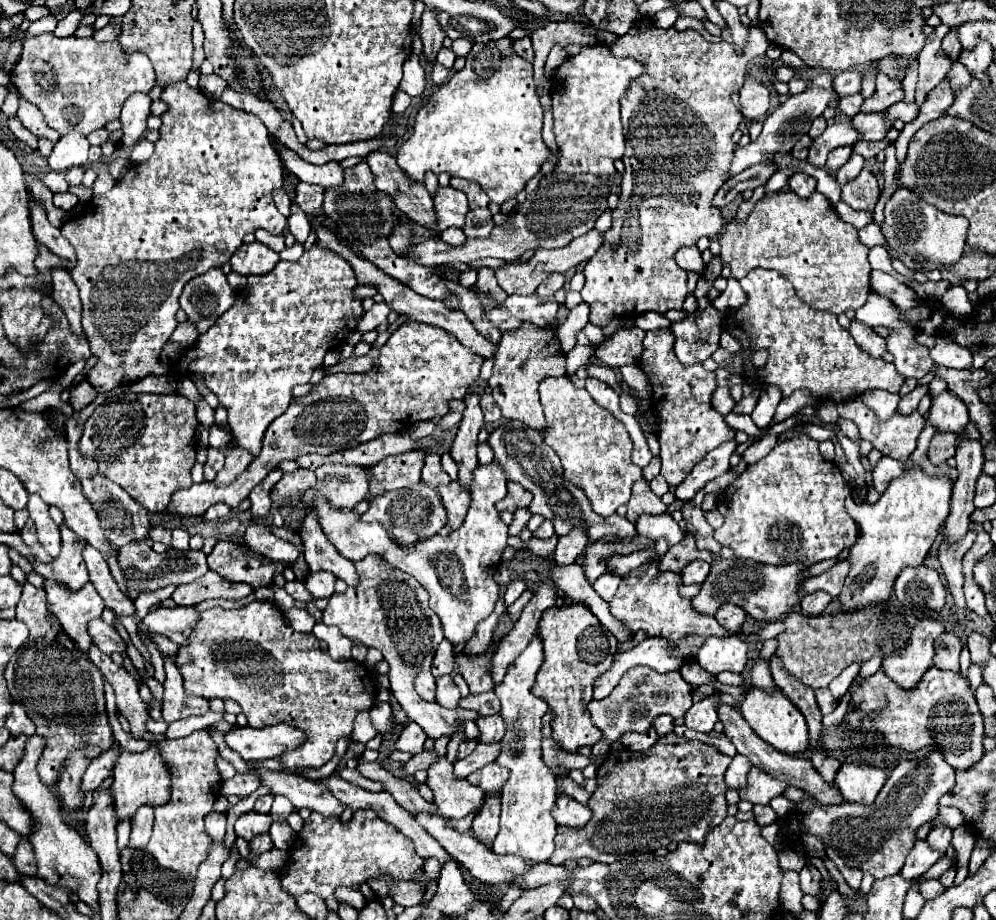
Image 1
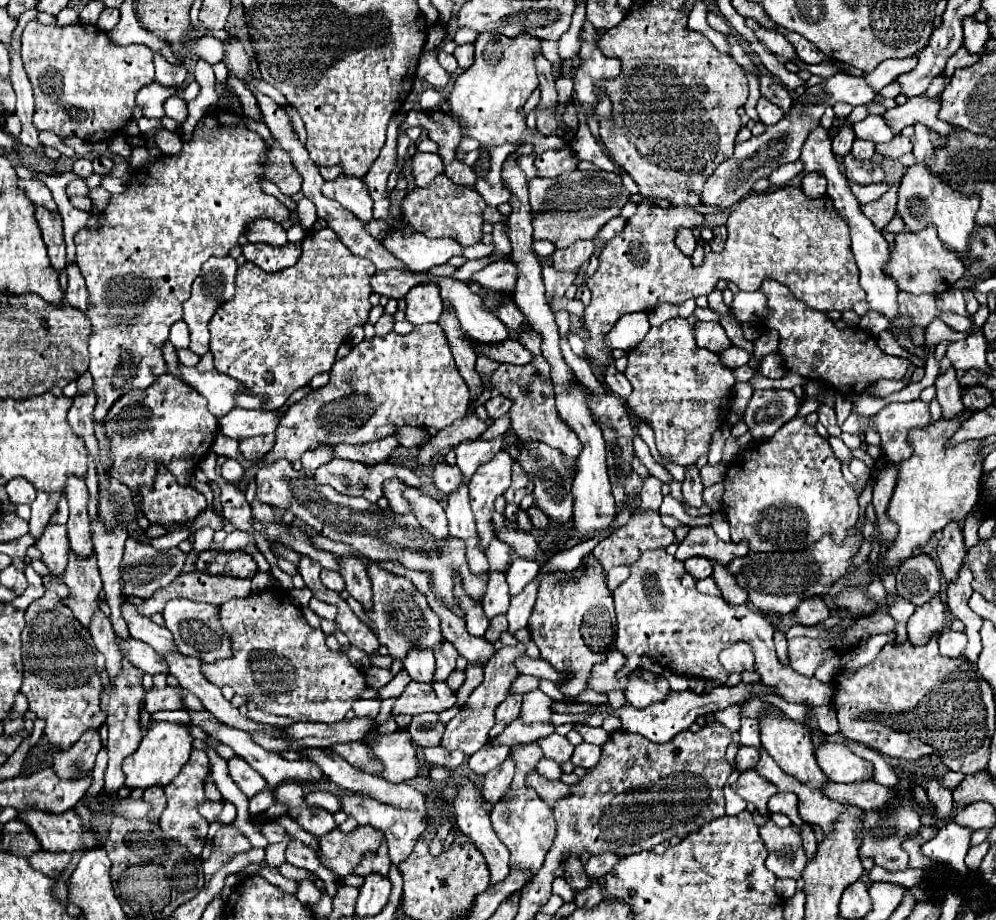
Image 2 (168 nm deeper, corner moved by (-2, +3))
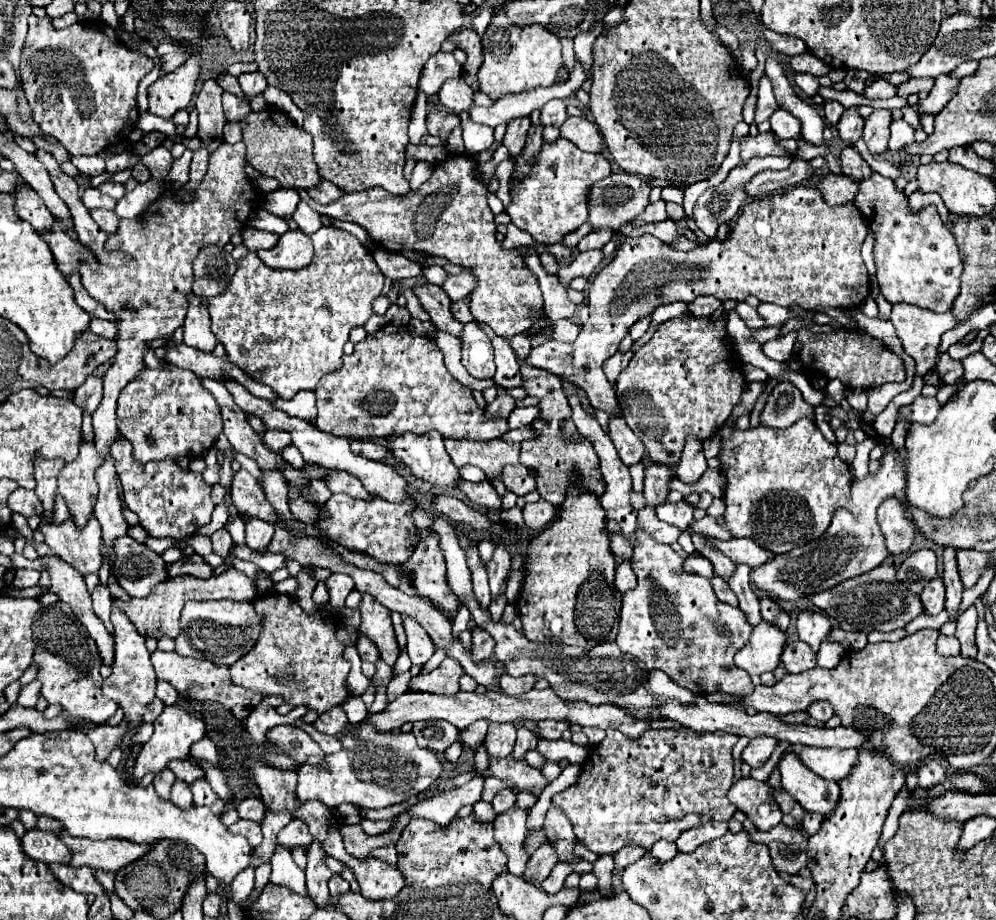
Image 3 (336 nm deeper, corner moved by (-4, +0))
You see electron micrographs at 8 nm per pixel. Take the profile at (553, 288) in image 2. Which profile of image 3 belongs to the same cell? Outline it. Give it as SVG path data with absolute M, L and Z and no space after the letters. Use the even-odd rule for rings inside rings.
M587 250L587 252L581 252L577 254L569 264L561 266L557 276L561 280L563 286L569 286L569 282L573 278L589 278L593 274L593 270L601 264L603 256L601 256L601 250Z

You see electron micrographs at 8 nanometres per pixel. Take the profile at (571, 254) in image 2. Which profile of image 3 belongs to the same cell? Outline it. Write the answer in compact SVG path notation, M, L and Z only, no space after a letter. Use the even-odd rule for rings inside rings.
M601 230L601 232L589 232L575 248L575 252L583 252L583 250L595 250L595 248L603 248L609 240L611 240L613 232L609 230Z

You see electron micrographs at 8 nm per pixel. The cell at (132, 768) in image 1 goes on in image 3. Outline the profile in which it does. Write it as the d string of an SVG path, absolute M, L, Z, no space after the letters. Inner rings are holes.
M191 700L193 710L183 710L177 706L167 706L161 716L155 720L155 732L153 736L143 744L139 756L133 764L133 778L141 780L145 774L159 774L161 770L169 768L171 760L187 760L189 748L199 742L205 736L205 722L203 722L203 706L201 702Z

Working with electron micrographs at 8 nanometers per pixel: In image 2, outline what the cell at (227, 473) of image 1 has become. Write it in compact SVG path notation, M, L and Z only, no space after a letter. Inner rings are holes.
M257 435L241 441L241 453L247 461L257 461L259 457L267 455L275 445L275 435Z

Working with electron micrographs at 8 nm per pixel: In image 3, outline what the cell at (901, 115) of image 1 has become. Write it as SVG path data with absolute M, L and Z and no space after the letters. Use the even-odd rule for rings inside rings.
M963 62L963 64L957 66L957 70L949 72L949 76L951 76L951 78L963 78L963 76L973 74L975 70L977 70L977 62Z

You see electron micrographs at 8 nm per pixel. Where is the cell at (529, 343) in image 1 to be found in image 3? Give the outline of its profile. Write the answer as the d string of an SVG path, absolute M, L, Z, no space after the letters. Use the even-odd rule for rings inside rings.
M521 368L521 388L529 394L539 398L539 414L529 424L533 428L535 438L521 442L521 456L519 462L531 470L537 470L537 492L551 502L553 506L559 506L565 496L567 488L577 482L577 486L585 492L593 492L595 496L603 494L605 488L601 488L601 470L597 464L597 454L593 452L593 444L585 438L581 440L569 440L577 432L577 426L571 418L571 406L567 402L565 392L561 392L561 380L549 370L539 368Z

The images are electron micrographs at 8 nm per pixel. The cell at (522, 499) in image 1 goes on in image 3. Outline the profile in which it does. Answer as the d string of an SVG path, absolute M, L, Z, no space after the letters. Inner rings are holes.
M509 464L501 472L501 480L509 492L517 496L525 496L527 492L535 490L535 478L523 464Z

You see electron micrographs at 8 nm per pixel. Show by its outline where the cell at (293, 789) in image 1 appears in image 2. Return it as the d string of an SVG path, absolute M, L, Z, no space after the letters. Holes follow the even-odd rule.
M359 793L341 797L341 803L343 803L343 811L349 817L357 819L359 825L371 825L373 829L383 831L383 835L387 839L387 845L389 845L389 857L391 857L393 865L399 865L401 861L405 861L405 857L413 851L413 845L415 845L417 837L427 829L427 821L433 819L431 813L427 813L427 817L419 817L419 813L409 813L409 811L403 811L403 809L395 809L393 805L375 801L373 797L359 795Z

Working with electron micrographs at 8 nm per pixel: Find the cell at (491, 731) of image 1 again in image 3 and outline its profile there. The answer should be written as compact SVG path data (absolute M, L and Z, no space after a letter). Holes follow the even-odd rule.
M505 674L505 676L501 676L501 690L503 690L507 696L521 696L521 694L529 692L535 682L537 682L537 678L531 676L531 674L519 676L519 678L513 678L513 676Z

